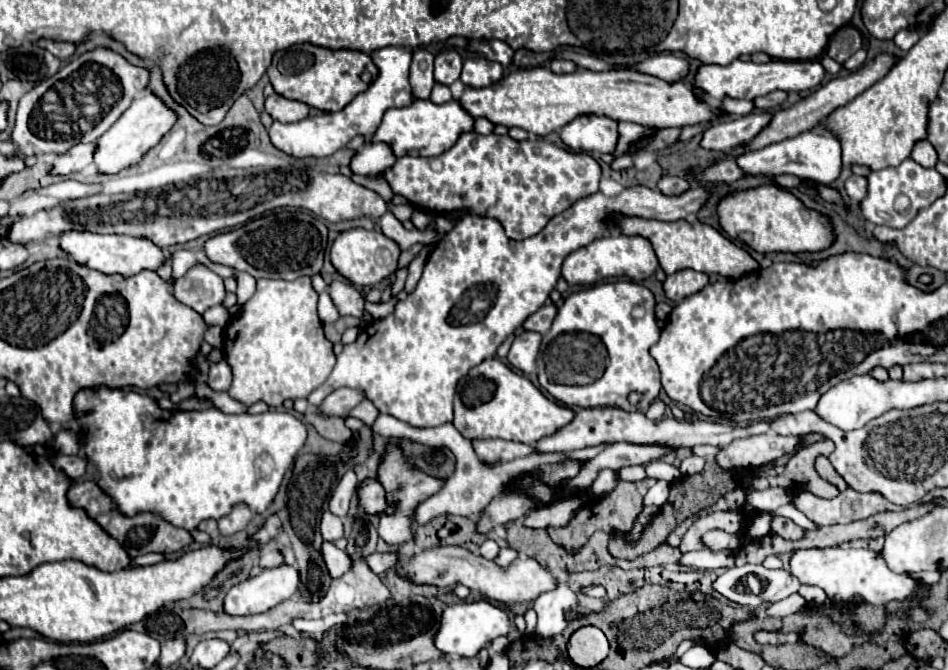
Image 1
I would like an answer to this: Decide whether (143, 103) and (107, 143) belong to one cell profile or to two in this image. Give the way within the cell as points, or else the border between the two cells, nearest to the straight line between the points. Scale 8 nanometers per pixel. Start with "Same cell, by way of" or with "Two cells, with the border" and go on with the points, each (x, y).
Same cell, by way of (127, 125)

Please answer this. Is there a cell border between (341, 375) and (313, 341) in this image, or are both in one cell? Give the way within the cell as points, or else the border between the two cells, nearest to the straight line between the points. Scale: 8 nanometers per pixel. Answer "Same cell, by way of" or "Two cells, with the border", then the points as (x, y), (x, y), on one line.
Two cells, with the border (307, 398), (316, 388), (318, 388), (318, 386), (321, 386), (328, 379), (328, 376), (334, 369), (336, 363), (336, 356)

